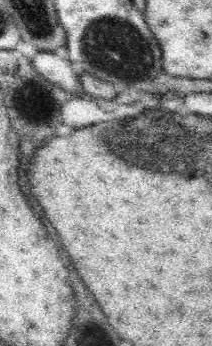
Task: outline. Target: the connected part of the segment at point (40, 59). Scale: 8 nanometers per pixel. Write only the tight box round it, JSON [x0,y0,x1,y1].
[30,50,81,92]

